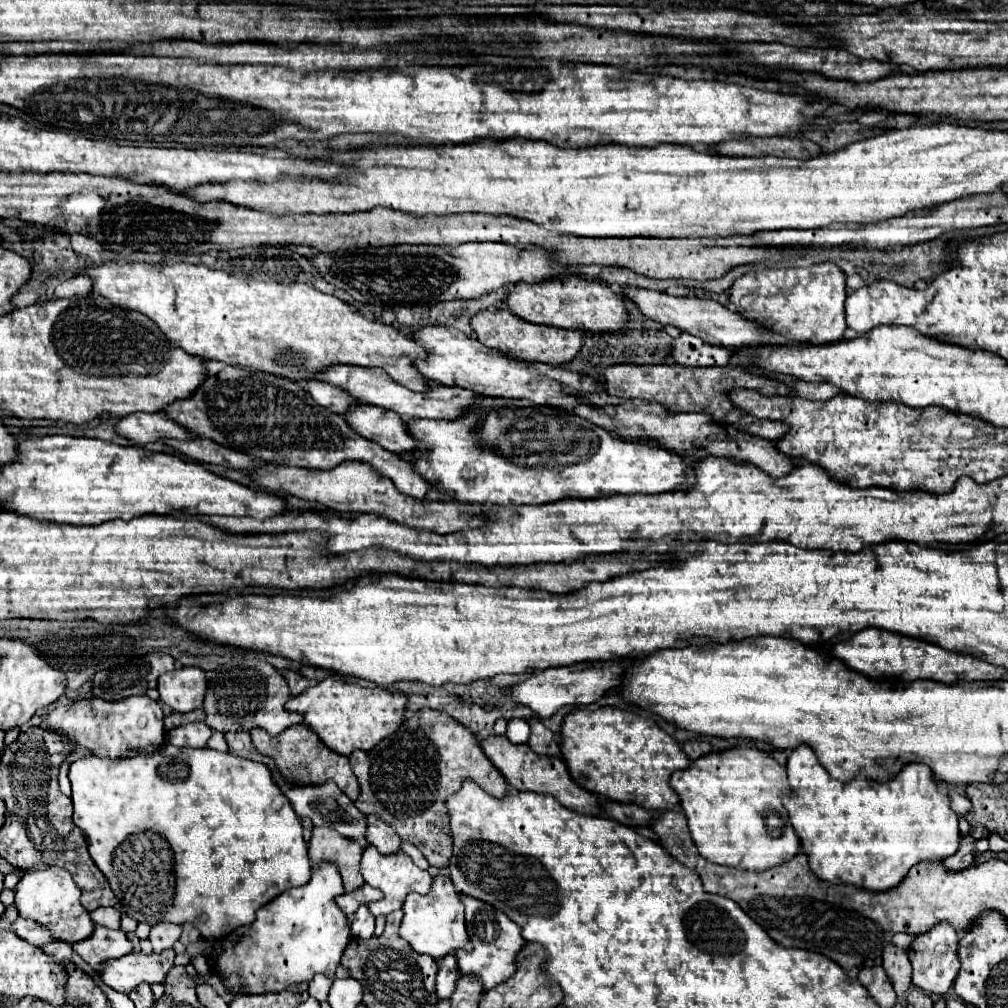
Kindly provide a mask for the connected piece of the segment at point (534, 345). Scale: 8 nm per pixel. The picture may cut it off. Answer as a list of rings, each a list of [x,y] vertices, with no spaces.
[[[496,310],[496,312],[478,312],[472,318],[472,330],[476,332],[478,340],[484,346],[490,346],[492,350],[498,350],[506,354],[508,358],[516,360],[528,360],[528,362],[544,362],[550,366],[560,366],[564,362],[570,362],[580,346],[582,346],[582,332],[580,330],[564,330],[564,328],[546,328],[538,324],[530,324],[518,316],[514,316],[508,310]]]

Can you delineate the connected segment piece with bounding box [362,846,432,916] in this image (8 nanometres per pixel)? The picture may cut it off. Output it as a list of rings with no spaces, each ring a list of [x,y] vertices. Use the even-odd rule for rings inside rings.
[[[366,846],[364,850],[364,856],[362,856],[362,874],[364,874],[364,880],[382,890],[384,892],[384,898],[378,900],[378,902],[372,902],[368,904],[370,912],[374,916],[380,916],[380,914],[390,914],[394,910],[400,910],[406,896],[410,892],[418,892],[418,894],[428,894],[430,892],[430,886],[432,886],[432,876],[426,872],[426,870],[420,870],[418,866],[414,866],[412,858],[408,854],[404,854],[402,850],[396,852],[396,854],[380,854],[374,846]]]

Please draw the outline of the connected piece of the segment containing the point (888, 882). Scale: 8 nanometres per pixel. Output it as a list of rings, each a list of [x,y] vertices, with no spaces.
[[[802,744],[796,750],[792,750],[786,770],[792,792],[788,794],[788,798],[784,798],[784,806],[800,838],[802,850],[808,856],[810,870],[826,882],[854,884],[882,892],[898,886],[898,882],[902,882],[902,878],[908,874],[912,866],[930,860],[944,860],[946,856],[952,856],[958,850],[958,816],[950,808],[950,798],[938,792],[938,786],[932,780],[932,772],[928,766],[904,766],[904,770],[886,784],[866,780],[840,782],[832,776],[826,776],[826,770],[822,764],[818,764],[818,758],[812,752],[812,748]]]

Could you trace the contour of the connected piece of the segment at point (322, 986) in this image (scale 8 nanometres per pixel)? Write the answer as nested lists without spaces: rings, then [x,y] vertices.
[[[318,974],[318,976],[314,976],[314,978],[310,980],[308,994],[310,994],[312,998],[316,998],[318,1002],[324,1002],[324,1000],[328,998],[330,986],[332,986],[332,980],[326,978],[326,976],[322,976],[322,974]]]

